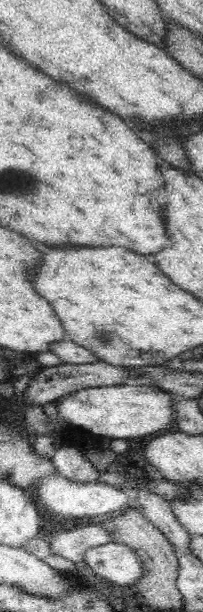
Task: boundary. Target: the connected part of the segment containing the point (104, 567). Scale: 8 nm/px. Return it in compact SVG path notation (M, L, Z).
M110 541L89 549L84 562L93 577L117 587L133 586L144 571L140 554L136 554L129 544L121 542Z

